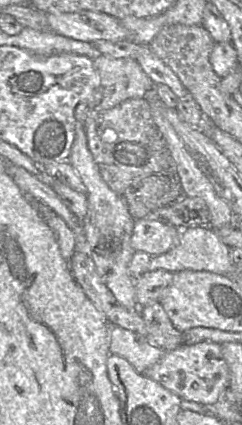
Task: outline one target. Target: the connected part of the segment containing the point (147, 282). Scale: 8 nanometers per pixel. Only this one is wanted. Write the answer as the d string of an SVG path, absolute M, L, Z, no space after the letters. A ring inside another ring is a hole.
M166 270L146 272L134 281L139 307L160 302L163 291L172 283L174 273Z

